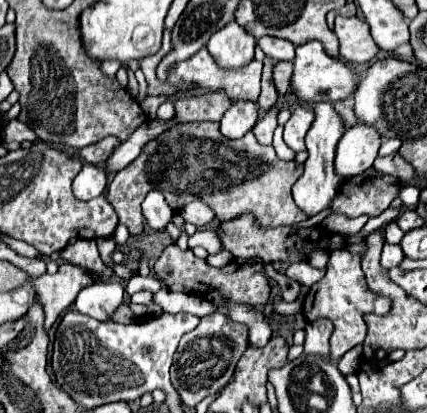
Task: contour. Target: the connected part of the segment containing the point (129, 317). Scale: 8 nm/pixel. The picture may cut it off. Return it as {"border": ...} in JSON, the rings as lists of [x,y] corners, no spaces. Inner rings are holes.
{"border":[[[123,304],[120,306],[111,316],[111,320],[121,323],[121,324],[130,324],[135,319],[134,314],[129,308],[129,305]]]}

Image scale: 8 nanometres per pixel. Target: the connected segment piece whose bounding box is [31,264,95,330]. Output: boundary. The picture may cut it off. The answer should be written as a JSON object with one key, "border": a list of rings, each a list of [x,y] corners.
{"border":[[[61,264],[57,274],[43,274],[37,280],[31,280],[37,298],[43,304],[45,310],[45,328],[49,330],[55,320],[75,302],[75,296],[85,286],[93,284],[95,278],[91,272],[73,266],[73,264]]]}

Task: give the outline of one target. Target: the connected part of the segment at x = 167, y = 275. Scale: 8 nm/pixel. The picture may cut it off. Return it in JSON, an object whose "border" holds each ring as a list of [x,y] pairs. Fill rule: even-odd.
{"border":[[[171,244],[163,250],[159,260],[153,266],[155,276],[167,284],[173,292],[185,294],[199,294],[199,298],[223,306],[223,298],[237,302],[237,304],[257,304],[265,306],[271,296],[271,286],[263,270],[263,260],[233,260],[223,268],[213,268],[205,260],[197,258],[191,250],[181,250],[177,244]]]}

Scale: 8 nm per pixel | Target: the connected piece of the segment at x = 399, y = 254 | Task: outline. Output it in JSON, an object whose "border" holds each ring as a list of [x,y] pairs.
{"border":[[[385,242],[383,254],[381,254],[381,266],[383,268],[395,268],[395,266],[399,266],[403,262],[403,258],[405,258],[405,254],[403,254],[403,250],[401,250],[399,244],[391,246],[391,244]]]}

